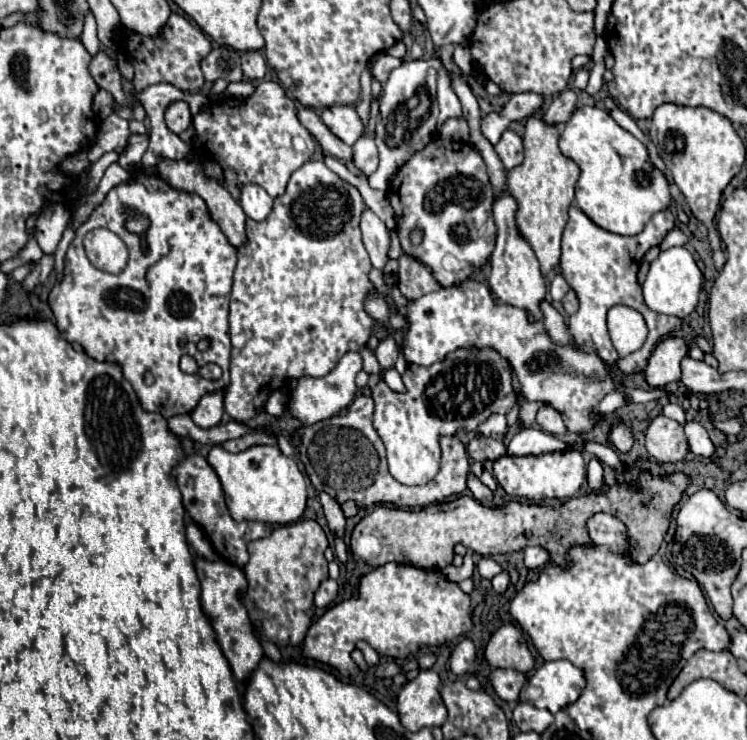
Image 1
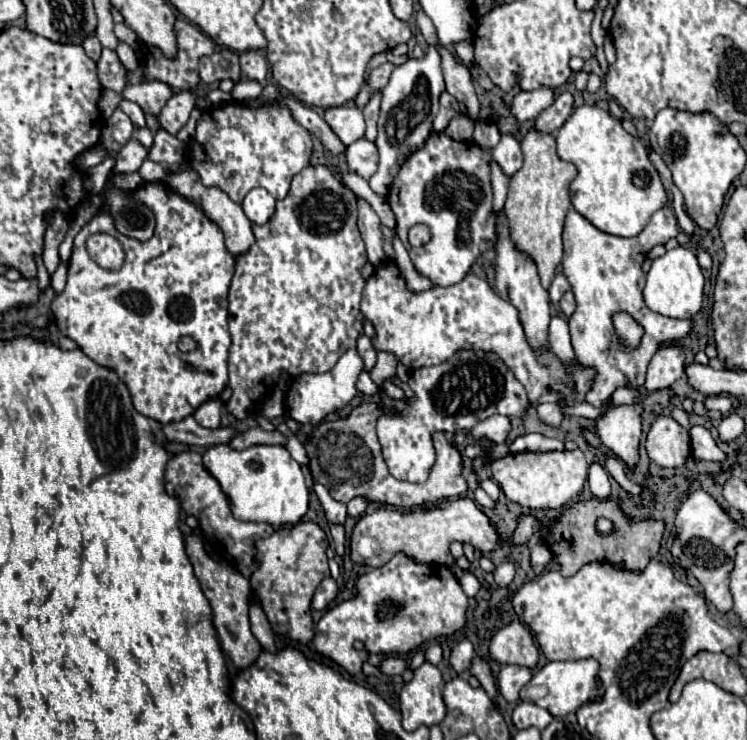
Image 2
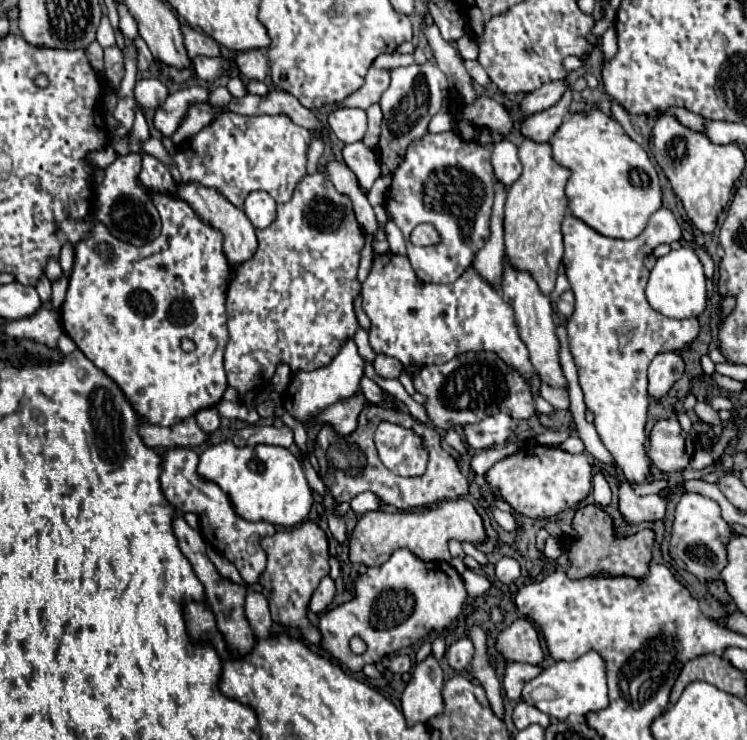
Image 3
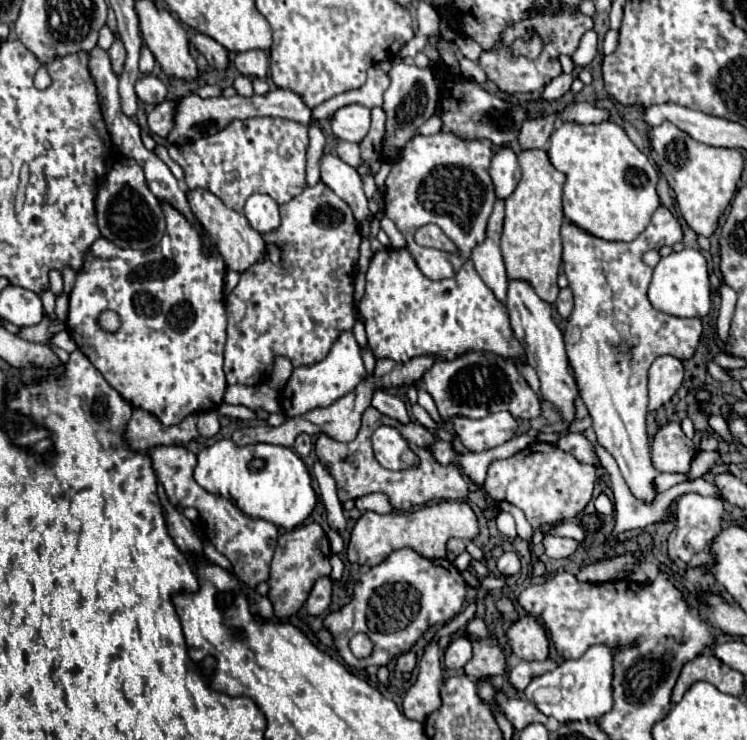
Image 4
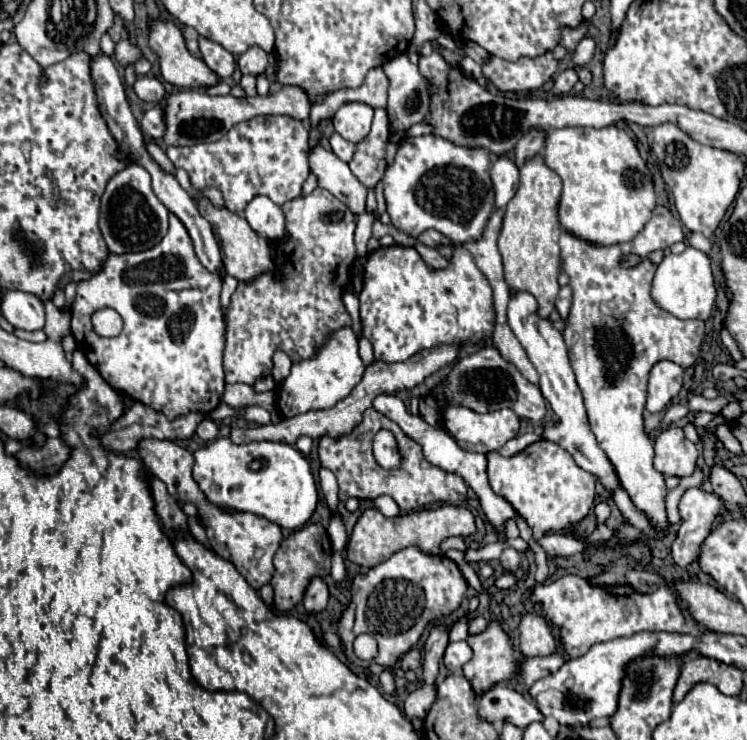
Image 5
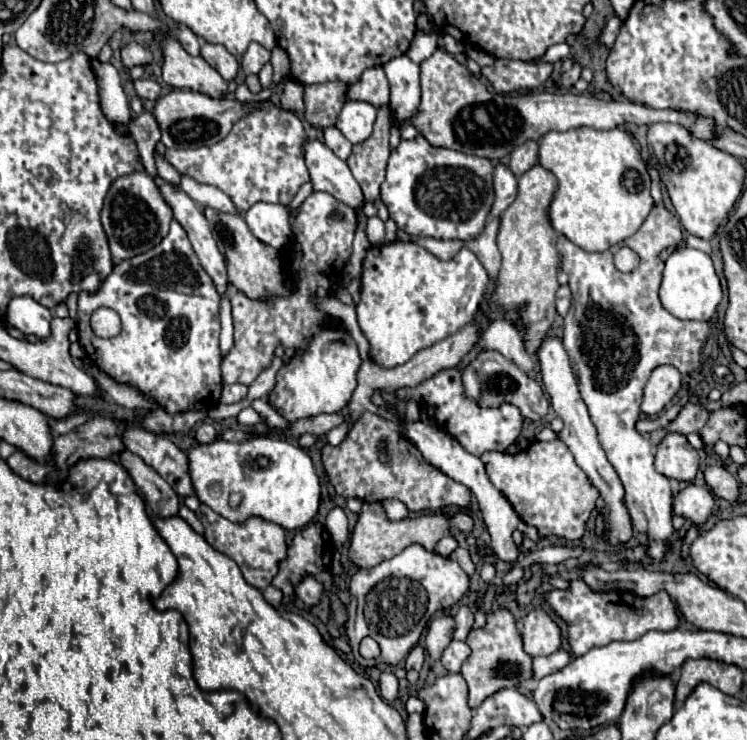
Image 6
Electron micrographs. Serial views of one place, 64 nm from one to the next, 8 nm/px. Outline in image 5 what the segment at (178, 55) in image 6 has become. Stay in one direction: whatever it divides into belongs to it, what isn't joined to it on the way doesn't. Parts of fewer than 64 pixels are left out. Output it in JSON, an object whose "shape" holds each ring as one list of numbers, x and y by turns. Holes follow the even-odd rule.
{"shape":[[148,18,148,26,150,26,148,42,150,42,150,48,158,54,162,76,166,82,180,86,180,88,198,88,198,86,208,88,208,86,218,84,218,76,204,64,204,60,194,58,186,50,186,42,184,42,184,34,180,26,176,26,170,20,160,20,160,18]]}

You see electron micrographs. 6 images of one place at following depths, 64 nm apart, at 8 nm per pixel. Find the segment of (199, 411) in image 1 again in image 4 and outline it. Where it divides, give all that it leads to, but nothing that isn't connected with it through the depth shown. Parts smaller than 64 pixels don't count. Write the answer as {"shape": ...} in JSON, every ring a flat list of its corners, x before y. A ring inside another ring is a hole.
{"shape":[[210,410,210,412,200,412,198,414,198,432,200,436,216,436,220,430,220,424,218,424,218,412,216,410]]}

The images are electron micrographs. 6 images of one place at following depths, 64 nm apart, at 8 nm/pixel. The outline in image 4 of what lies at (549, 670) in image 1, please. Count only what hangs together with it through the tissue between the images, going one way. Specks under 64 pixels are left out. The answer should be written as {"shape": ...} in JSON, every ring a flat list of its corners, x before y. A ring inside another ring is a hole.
{"shape":[[592,646,582,658,560,662,552,672,534,678,526,686,526,698,530,700,532,692,540,686,554,686,562,692,562,700,558,704,548,704,544,708,544,712,554,716,558,722,590,720,606,714,612,708,612,650,608,646]]}

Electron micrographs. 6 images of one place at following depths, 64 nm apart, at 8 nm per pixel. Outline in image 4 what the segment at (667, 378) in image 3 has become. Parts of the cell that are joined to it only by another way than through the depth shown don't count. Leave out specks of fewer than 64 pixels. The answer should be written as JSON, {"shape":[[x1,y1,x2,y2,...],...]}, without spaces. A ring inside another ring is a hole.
{"shape":[[658,356,652,362,648,374,650,374,650,382,648,382,650,404,648,404,648,410,658,410,680,388,682,376,684,376,684,366,682,366,682,360,674,358,674,356]]}

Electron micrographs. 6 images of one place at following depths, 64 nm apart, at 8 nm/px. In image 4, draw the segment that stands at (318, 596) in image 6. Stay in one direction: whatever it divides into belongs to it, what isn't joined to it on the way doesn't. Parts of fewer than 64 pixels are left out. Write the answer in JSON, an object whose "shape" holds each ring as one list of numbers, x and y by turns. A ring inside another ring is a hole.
{"shape":[[324,576,314,584,314,588,312,588,312,592,306,600,306,610,310,614,322,614,332,600,330,594,332,594,332,582,330,582,328,576]]}

